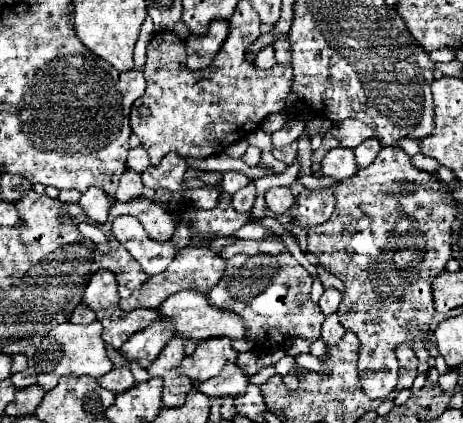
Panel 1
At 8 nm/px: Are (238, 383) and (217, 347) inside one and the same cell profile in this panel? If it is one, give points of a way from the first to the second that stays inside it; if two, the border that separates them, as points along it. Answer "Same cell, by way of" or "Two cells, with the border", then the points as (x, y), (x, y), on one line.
Two cells, with the border (196, 383), (203, 382), (204, 380), (209, 380), (210, 378), (216, 377), (224, 369), (224, 366), (227, 365), (227, 363), (236, 363)

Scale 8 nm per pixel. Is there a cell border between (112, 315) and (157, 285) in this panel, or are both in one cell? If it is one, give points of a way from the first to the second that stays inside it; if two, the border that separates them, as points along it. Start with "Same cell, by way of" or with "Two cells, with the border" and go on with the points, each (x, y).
Two cells, with the border (121, 299), (118, 302), (118, 306), (120, 307), (120, 310), (123, 310), (124, 312), (131, 312), (132, 310), (137, 310), (138, 308), (157, 309)

